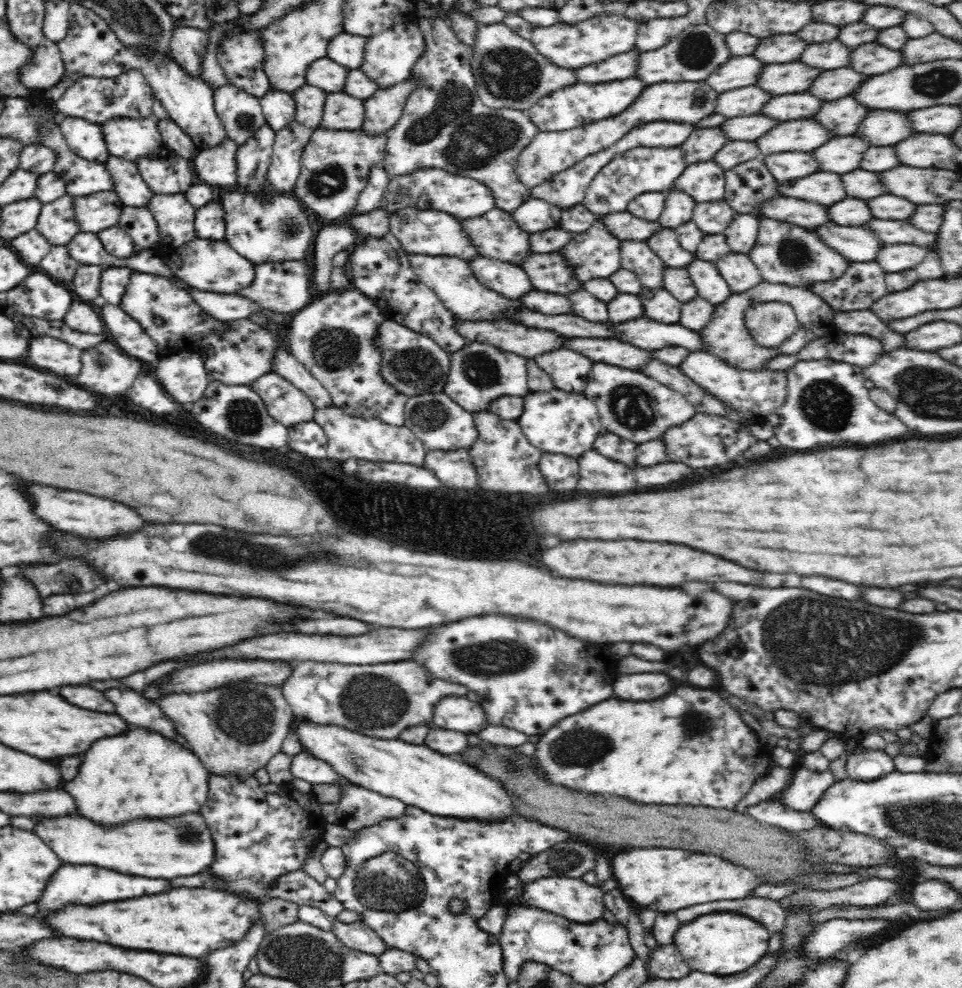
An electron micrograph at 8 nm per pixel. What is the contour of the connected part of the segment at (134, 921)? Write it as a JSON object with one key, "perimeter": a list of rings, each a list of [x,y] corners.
{"perimeter":[[[174,888],[152,898],[132,898],[122,902],[104,902],[96,906],[68,904],[58,912],[42,916],[46,924],[66,938],[96,940],[128,950],[148,950],[200,958],[216,948],[238,942],[259,917],[258,900],[240,900],[222,890]]]}

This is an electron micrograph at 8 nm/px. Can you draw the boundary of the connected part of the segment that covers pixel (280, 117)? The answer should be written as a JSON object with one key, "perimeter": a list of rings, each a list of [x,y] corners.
{"perimeter":[[[270,90],[259,98],[265,122],[274,131],[283,129],[295,120],[295,100],[292,93]]]}

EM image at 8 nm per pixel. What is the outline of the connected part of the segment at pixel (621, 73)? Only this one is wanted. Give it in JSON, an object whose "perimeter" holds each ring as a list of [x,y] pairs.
{"perimeter":[[[638,48],[574,70],[578,83],[603,83],[632,78],[638,70]]]}

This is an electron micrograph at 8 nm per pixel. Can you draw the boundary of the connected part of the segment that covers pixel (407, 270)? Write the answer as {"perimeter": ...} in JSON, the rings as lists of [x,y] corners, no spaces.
{"perimeter":[[[392,232],[380,238],[368,236],[364,244],[350,249],[348,261],[352,265],[355,288],[382,308],[389,320],[396,321],[416,333],[428,335],[450,354],[460,350],[468,340],[454,327],[455,314],[443,305],[431,288],[420,282],[410,265],[409,257]]]}

